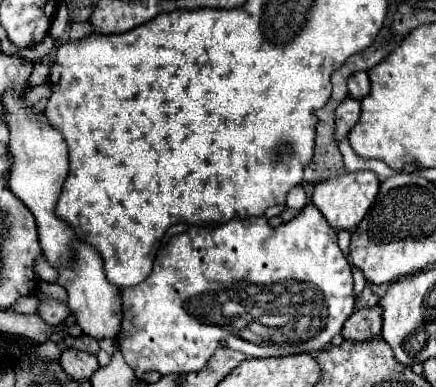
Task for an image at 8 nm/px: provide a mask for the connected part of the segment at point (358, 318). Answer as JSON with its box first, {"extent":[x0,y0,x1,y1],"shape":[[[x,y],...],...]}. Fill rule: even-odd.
{"extent":[343,308,381,340],"shape":[[[361,308],[351,314],[351,318],[343,326],[343,336],[347,340],[363,340],[371,338],[373,332],[381,332],[381,308]]]}

